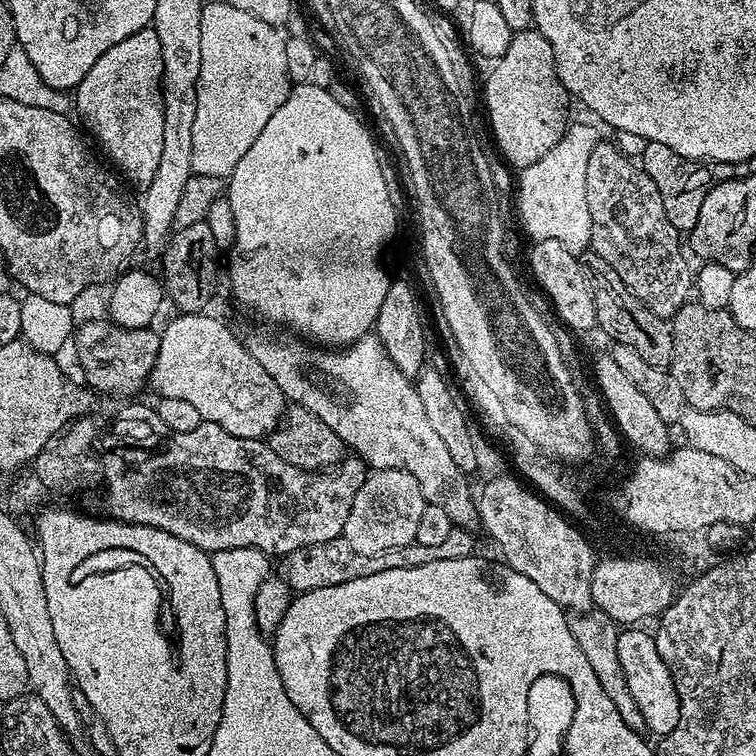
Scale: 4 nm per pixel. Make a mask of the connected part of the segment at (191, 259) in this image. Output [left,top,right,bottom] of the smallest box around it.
[162,221,216,314]

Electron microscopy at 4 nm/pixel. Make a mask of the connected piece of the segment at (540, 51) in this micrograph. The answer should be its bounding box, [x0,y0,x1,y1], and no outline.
[484,30,570,170]

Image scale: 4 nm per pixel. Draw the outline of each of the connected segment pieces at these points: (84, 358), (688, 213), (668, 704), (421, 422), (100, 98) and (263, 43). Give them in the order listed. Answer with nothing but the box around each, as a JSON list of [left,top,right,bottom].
[[74,318,160,398],[642,141,734,234],[618,626,680,738],[250,334,481,529],[74,26,162,186],[192,2,290,176]]

